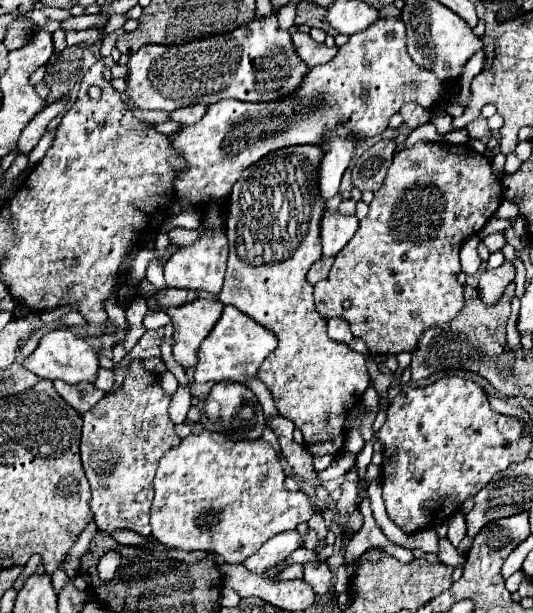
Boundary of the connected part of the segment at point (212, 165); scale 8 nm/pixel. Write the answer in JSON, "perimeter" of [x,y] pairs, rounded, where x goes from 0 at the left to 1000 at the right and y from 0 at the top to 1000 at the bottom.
{"perimeter":[[[741,26],[711,29],[685,52],[662,55],[655,69],[636,78],[625,98],[580,111],[580,117],[568,124],[568,134],[550,150],[550,157],[542,153],[512,166],[415,163],[388,176],[388,186],[373,202],[351,206],[347,212],[325,219],[321,222],[325,241],[332,238],[332,248],[340,248],[340,254],[351,261],[351,277],[328,294],[328,316],[336,323],[355,323],[362,336],[377,336],[392,326],[426,323],[433,316],[437,300],[456,284],[456,277],[512,245],[557,235],[602,235],[614,215],[629,215],[632,209],[647,209],[662,215],[662,222],[689,228],[715,219],[726,209],[730,192],[752,176],[752,170],[779,166],[809,179],[820,170],[839,166],[842,153],[850,153],[850,134],[827,134],[812,114],[782,108],[764,88],[756,33]]]}

